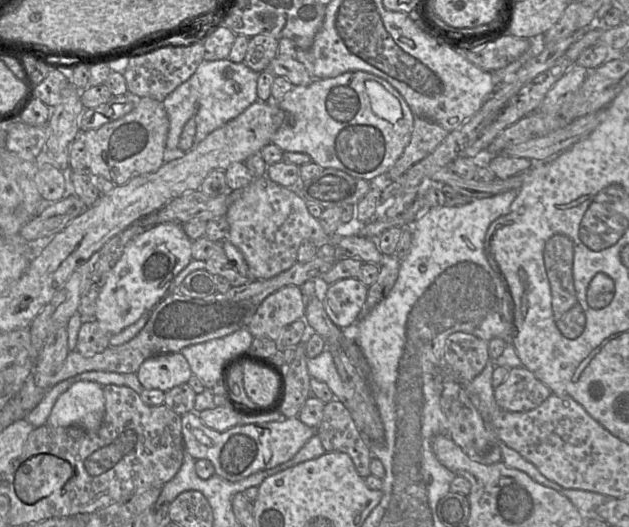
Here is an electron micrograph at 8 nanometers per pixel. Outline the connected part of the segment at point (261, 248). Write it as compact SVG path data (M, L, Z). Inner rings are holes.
M267 176L254 178L241 189L225 217L230 225L228 239L240 250L255 279L270 279L291 268L297 262L297 251L303 241L312 241L318 248L331 244L337 248L338 257L363 263L380 266L383 259L375 239L327 234L319 220L309 213L306 200L296 188L281 186Z

